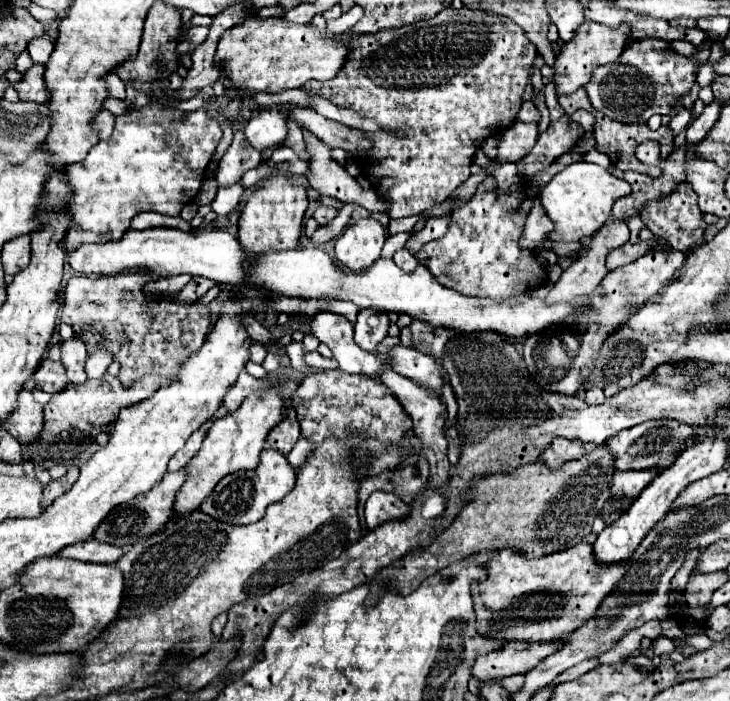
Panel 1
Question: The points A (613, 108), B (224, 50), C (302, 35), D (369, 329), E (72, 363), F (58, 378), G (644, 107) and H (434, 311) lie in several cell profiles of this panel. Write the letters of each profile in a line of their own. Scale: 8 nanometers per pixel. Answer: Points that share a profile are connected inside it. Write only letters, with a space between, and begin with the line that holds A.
A G
B C
D
E
F
H

